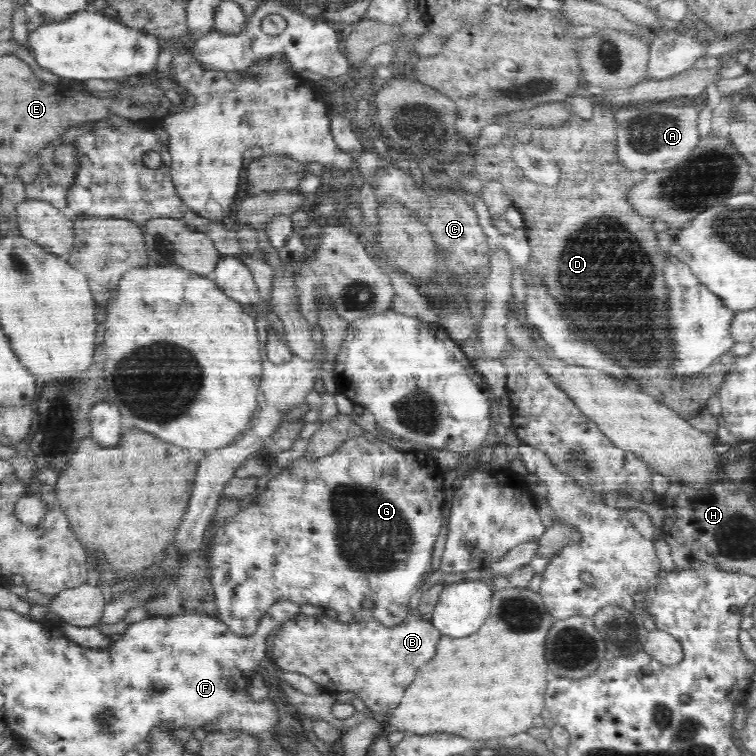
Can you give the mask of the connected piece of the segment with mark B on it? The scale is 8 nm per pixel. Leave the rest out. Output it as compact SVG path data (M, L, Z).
M412 610L395 627L380 625L376 617L369 617L363 621L340 622L334 614L326 611L315 617L300 613L277 629L277 634L272 640L272 658L280 670L298 672L311 678L320 686L319 690L322 693L332 695L338 692L353 692L364 701L366 711L370 715L388 715L400 704L404 691L411 685L418 669L435 655L441 636L429 617L422 618L419 612Z

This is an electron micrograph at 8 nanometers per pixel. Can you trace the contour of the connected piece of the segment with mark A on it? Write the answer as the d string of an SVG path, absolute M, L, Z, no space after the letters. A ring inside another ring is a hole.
M675 101L650 102L616 109L614 116L617 124L618 160L628 170L642 172L666 170L680 164L692 154L702 139L697 130L698 113L692 104L676 104Z

